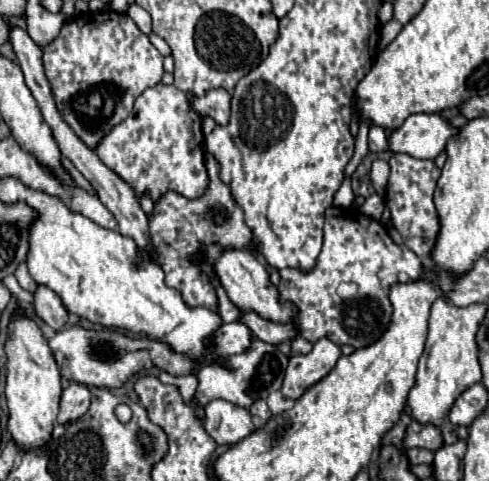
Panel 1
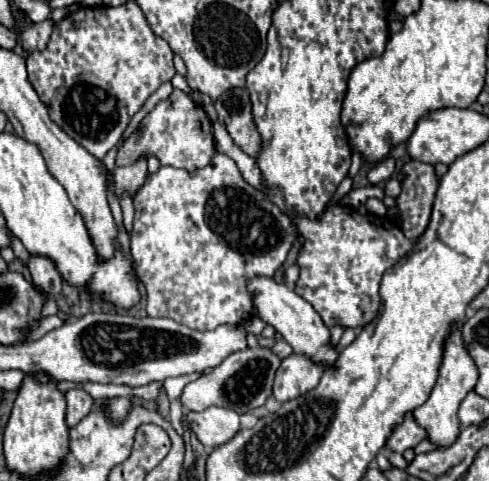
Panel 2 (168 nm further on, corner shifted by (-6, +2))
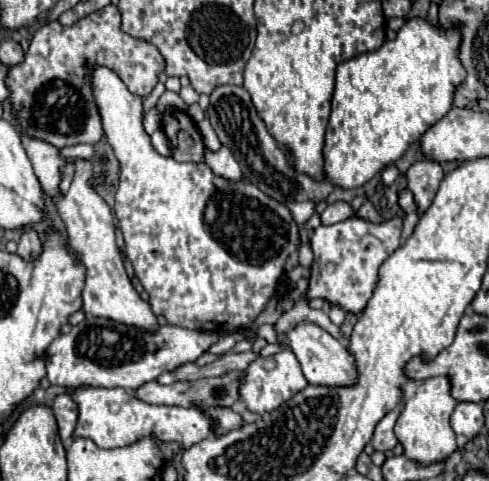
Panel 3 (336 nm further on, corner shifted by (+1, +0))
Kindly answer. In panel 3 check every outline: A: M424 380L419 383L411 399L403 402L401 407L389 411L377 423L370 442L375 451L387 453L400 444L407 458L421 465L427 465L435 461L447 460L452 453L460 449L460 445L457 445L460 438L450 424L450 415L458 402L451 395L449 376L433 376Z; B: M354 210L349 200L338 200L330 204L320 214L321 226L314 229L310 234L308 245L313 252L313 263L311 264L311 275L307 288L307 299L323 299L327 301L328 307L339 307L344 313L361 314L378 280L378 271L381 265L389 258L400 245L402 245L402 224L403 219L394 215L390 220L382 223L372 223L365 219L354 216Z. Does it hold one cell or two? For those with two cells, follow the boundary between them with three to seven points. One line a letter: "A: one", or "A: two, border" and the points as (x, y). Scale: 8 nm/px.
A: two, border (401, 407), (393, 427), (393, 432), (400, 443)
B: two, border (353, 216), (331, 224), (322, 224)

